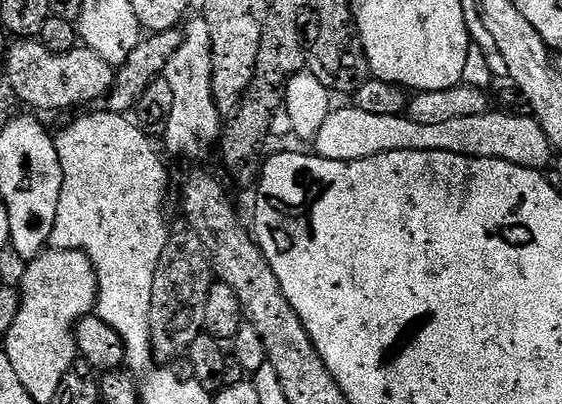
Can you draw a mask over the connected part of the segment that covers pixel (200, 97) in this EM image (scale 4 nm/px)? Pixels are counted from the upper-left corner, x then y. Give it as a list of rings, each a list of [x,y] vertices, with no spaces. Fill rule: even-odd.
[[[205,17],[192,19],[185,24],[182,44],[176,53],[172,53],[164,72],[172,89],[172,117],[168,117],[164,142],[170,146],[172,154],[183,155],[186,159],[198,159],[213,143],[215,146],[224,126],[212,93],[212,39],[208,33],[208,21]]]

